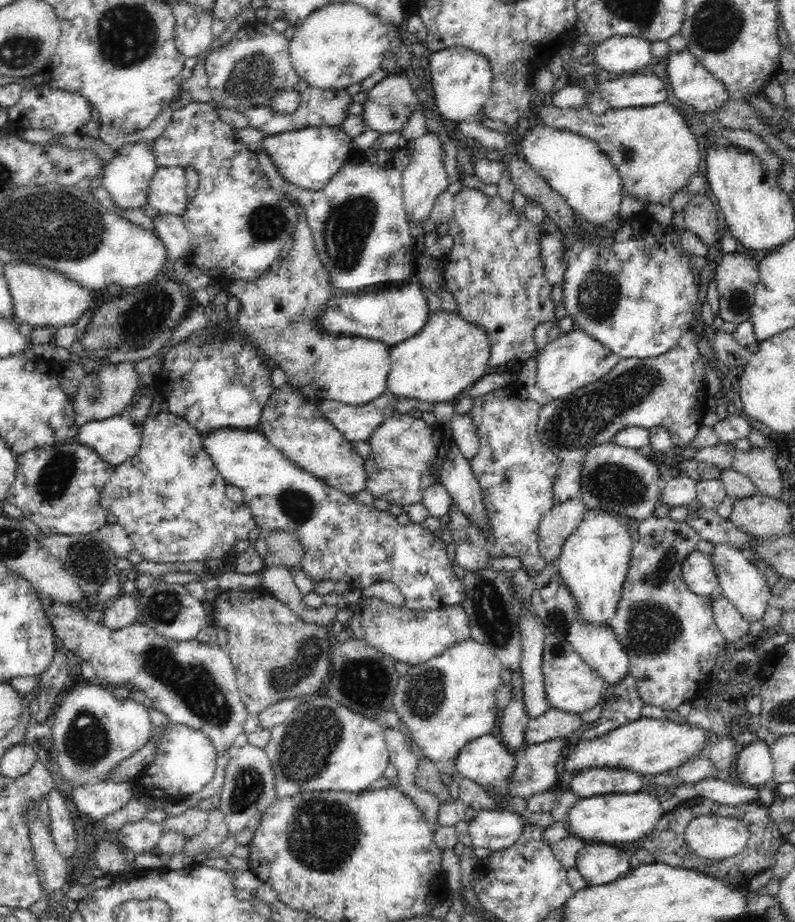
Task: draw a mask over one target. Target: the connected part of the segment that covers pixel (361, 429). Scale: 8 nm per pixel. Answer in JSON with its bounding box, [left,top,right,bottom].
[317,388,398,444]

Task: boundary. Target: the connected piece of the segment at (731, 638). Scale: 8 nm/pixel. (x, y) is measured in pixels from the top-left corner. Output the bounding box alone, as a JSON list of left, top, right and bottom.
[711,592,750,643]

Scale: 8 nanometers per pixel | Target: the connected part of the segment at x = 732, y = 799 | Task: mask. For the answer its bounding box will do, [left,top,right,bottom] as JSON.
[693,778,760,806]

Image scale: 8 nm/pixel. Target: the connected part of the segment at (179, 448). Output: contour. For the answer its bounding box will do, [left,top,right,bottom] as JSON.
[99,405,256,562]

